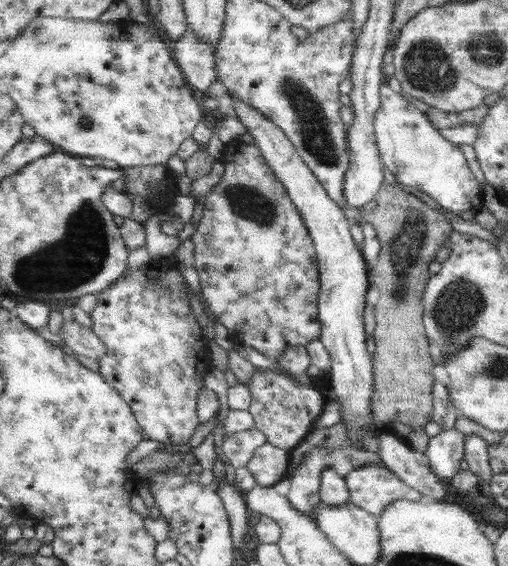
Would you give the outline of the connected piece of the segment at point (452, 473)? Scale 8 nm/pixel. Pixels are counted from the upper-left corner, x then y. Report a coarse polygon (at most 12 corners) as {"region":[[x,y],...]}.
{"region":[[453,427],[429,437],[429,470],[454,483],[465,435]]}

